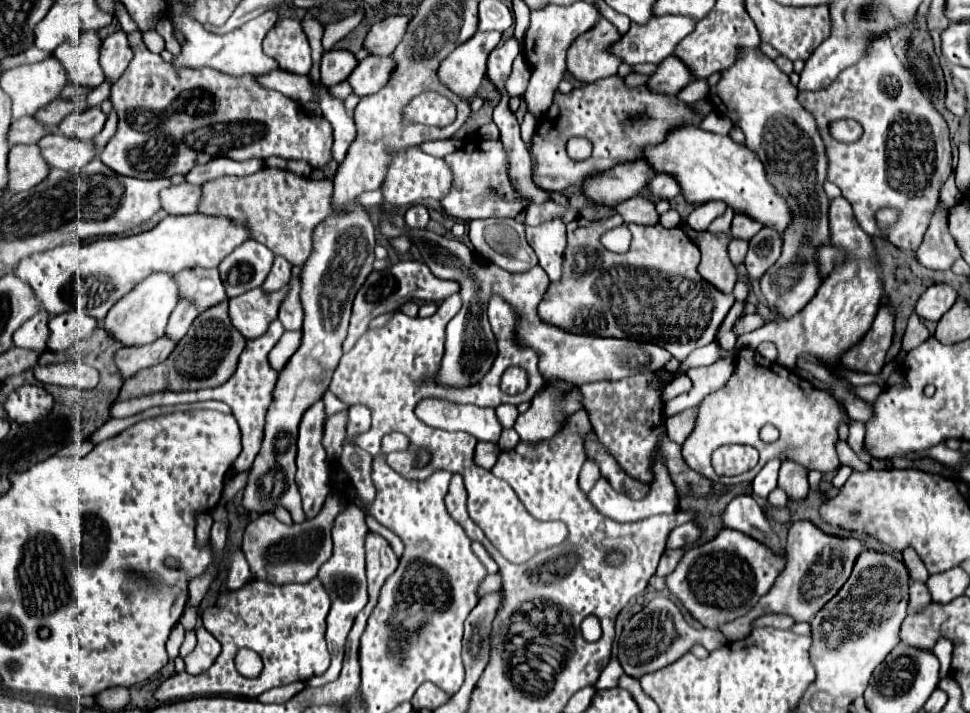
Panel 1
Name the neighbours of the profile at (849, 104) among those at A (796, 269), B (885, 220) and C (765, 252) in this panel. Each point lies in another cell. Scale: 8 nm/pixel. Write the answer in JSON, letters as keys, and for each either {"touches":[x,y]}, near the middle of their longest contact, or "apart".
{"A":{"touches":[818,130]},"B":{"touches":[892,223]},"C":"apart"}

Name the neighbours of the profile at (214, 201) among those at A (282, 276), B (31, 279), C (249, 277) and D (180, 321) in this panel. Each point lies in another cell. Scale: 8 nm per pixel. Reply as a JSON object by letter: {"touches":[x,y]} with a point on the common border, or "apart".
{"A":{"touches":[285,258]},"B":{"touches":[228,220]},"C":{"touches":[264,245]},"D":"apart"}

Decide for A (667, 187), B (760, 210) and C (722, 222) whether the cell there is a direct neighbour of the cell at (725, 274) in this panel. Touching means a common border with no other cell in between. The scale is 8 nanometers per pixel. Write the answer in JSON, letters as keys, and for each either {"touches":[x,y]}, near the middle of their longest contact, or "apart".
{"A":"apart","B":"apart","C":{"touches":[717,231]}}

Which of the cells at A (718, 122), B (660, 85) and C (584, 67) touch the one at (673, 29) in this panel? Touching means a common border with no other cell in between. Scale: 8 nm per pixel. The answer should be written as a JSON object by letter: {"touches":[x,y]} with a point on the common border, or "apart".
{"A":"apart","B":{"touches":[666,59]},"C":{"touches":[613,54]}}

